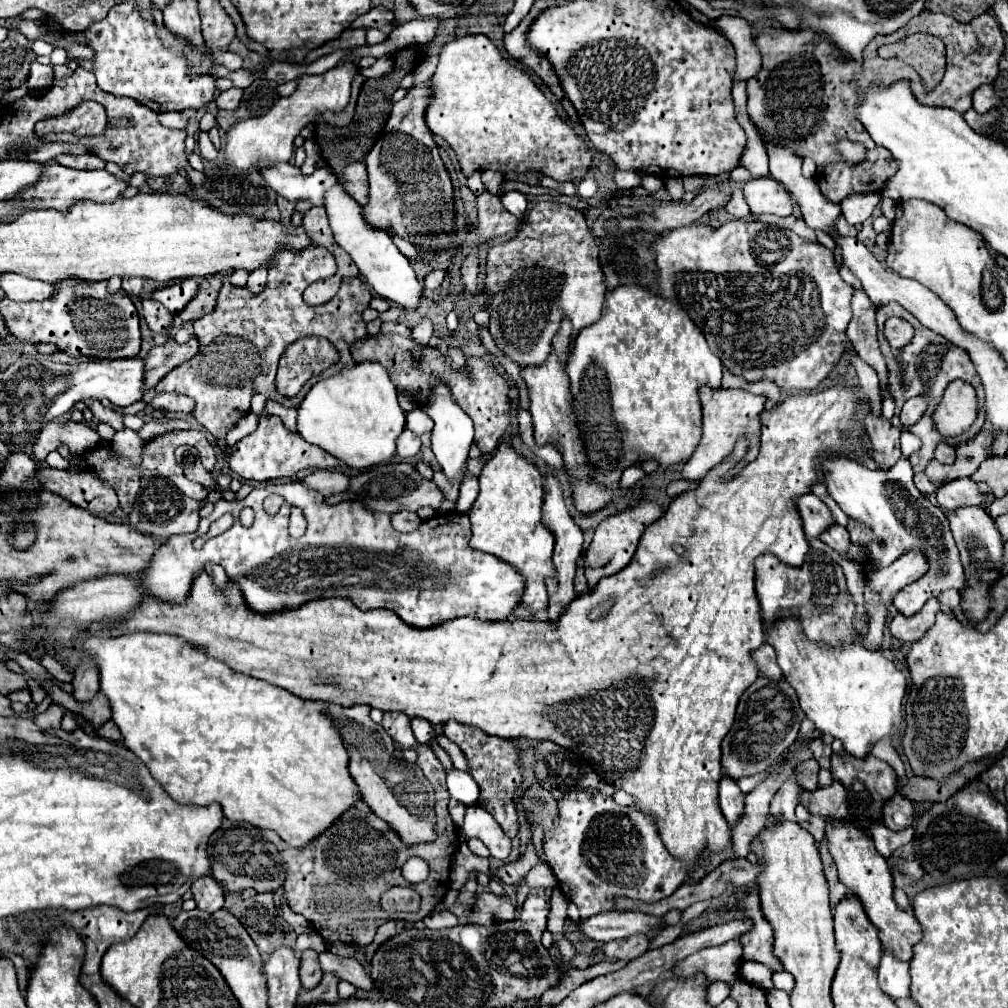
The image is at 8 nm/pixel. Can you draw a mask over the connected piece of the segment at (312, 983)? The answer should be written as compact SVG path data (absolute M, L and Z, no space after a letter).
M308 949L302 953L302 965L300 965L300 981L304 989L314 989L322 979L320 963L316 961L316 951Z

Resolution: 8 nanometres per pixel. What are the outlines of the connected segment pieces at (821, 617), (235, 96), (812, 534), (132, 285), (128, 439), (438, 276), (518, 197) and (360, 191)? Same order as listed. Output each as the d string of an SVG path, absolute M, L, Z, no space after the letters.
M812 549L808 553L808 563L796 569L780 563L778 559L772 559L772 555L760 555L760 559L756 561L756 595L760 601L766 629L774 627L780 611L792 611L798 615L804 635L812 643L836 647L852 645L860 637L854 627L858 607L846 587L842 567L832 561L830 555L822 549Z
M232 87L228 91L222 91L216 97L218 109L236 109L238 103L240 103L240 97L242 97L242 89L238 89L238 87Z
M816 495L800 497L800 515L804 519L804 533L810 539L816 539L820 533L824 533L828 527L836 523L828 505L822 499L818 499Z
M126 277L122 283L124 283L122 287L124 287L124 291L126 291L128 295L136 295L136 297L140 297L140 295L142 295L144 277Z
M124 429L124 431L118 431L112 439L112 453L124 461L128 459L134 467L142 461L142 449L146 445L144 439L138 437L138 433L134 433L132 429Z
M435 269L432 270L425 278L425 289L426 290L435 290L437 289L442 281L445 278L445 271L444 270L439 270Z
M508 191L502 195L502 205L506 211L510 211L512 215L516 215L518 219L522 219L526 207L528 207L528 197L520 191Z
M350 163L344 167L344 177L338 179L338 183L344 187L344 191L360 205L366 203L368 195L368 175L364 163Z

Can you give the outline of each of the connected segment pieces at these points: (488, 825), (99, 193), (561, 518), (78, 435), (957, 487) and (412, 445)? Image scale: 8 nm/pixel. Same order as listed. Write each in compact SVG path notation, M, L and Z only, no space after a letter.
M478 805L466 809L462 835L464 841L480 839L490 849L490 855L496 859L506 859L510 855L510 839L504 835L500 825Z
M54 161L46 163L48 171L44 171L44 179L40 183L36 183L36 187L30 187L28 191L22 191L18 197L22 197L24 203L24 211L28 209L60 209L66 211L68 207L72 207L72 203L80 201L80 199L92 199L98 203L106 203L106 201L116 201L118 197L122 197L124 189L128 187L128 177L116 177L112 173L108 173L106 169L96 169L96 171L78 171L78 169L68 169L62 167Z
M546 473L544 475L544 505L542 505L542 523L548 531L552 531L554 539L556 539L556 547L554 547L554 567L556 567L556 579L558 579L558 589L554 589L550 593L550 607L548 607L548 619L558 619L560 611L564 611L564 607L576 597L574 587L572 587L572 579L574 579L574 571L576 571L576 561L582 553L582 531L576 525L576 521L572 519L566 501L564 501L564 491L562 491L562 483L556 479L556 475Z
M50 421L44 427L34 443L34 457L44 459L50 451L66 445L72 455L82 455L90 451L98 443L98 433L94 433L88 425L76 421Z
M966 477L954 479L946 485L942 485L936 491L936 499L944 511L956 511L956 509L966 507L966 505L980 505L984 501L984 497L978 493L976 483L966 479Z
M404 429L402 435L398 437L398 455L400 457L416 457L420 453L420 437L412 433L410 429Z

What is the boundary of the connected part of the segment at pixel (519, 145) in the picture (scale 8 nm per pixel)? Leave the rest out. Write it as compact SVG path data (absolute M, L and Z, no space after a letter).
M460 35L442 45L438 67L430 77L430 103L424 119L428 129L446 139L456 151L460 169L466 177L472 171L492 169L500 173L542 171L556 181L580 181L592 161L590 149L568 125L564 125L554 105L544 97L534 81L522 69L508 63L486 35Z

